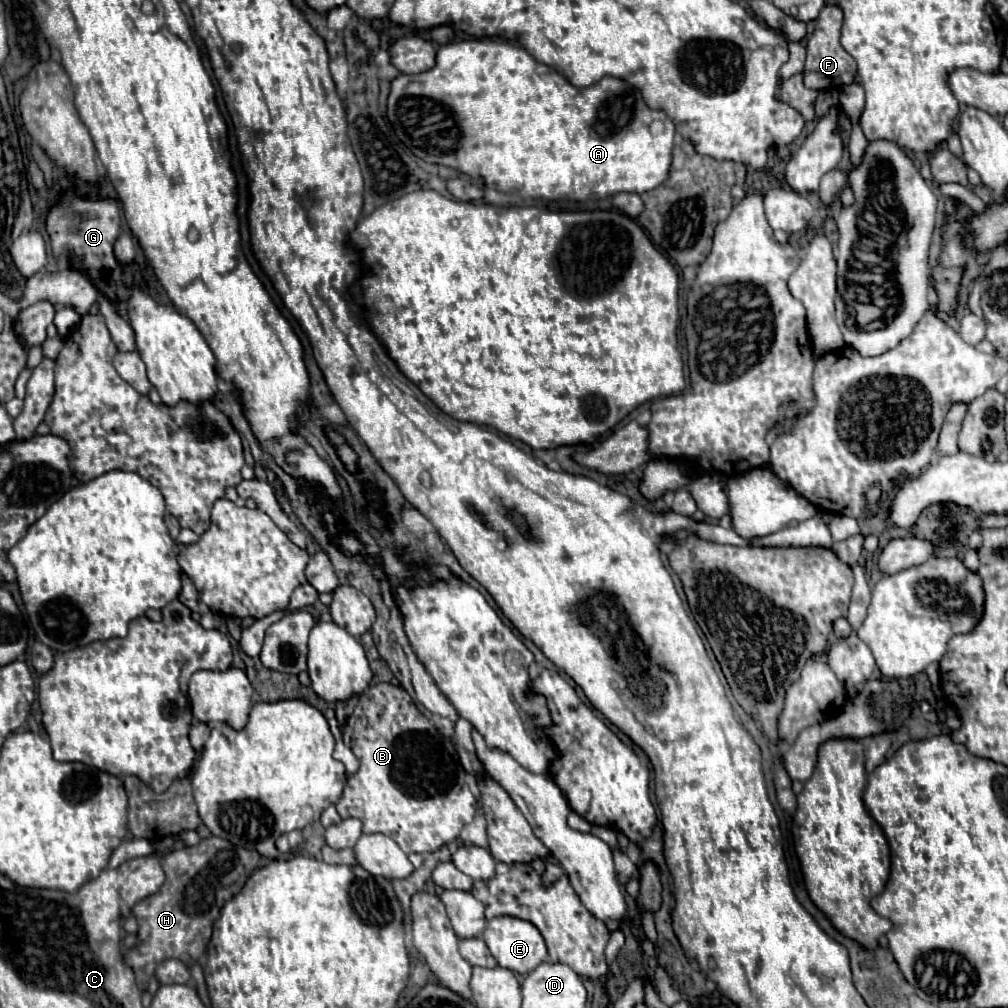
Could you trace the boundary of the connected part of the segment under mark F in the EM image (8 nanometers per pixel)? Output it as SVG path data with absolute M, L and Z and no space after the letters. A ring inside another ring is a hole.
M826 4L816 20L816 28L806 44L806 68L804 68L804 84L812 90L834 90L846 84L856 82L856 62L840 44L840 28L842 28L842 10L840 6Z

